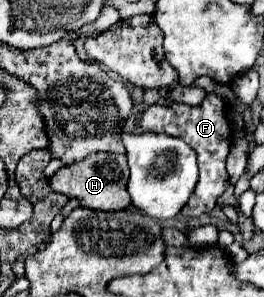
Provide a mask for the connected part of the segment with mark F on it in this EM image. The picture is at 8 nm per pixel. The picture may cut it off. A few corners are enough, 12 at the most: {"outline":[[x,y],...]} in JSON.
{"outline":[[151,105],[139,125],[183,139],[199,183],[183,217],[211,213],[227,187],[229,105]]}

